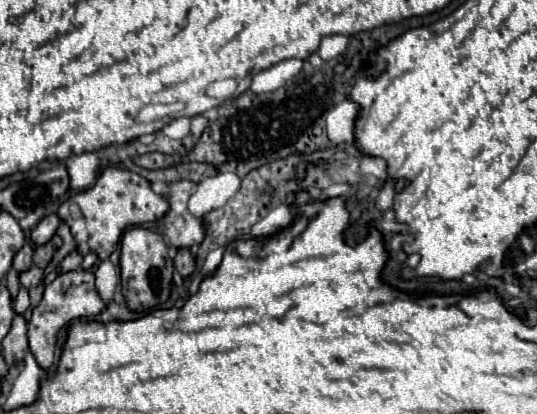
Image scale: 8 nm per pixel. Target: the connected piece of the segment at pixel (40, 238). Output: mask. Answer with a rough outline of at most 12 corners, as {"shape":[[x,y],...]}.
{"shape":[[48,215],[32,229],[32,243],[46,245],[54,237],[58,215]]}

